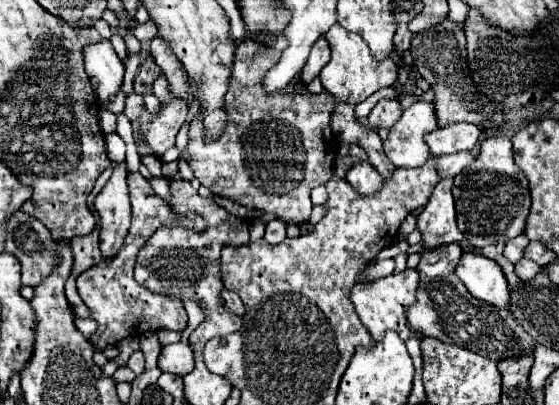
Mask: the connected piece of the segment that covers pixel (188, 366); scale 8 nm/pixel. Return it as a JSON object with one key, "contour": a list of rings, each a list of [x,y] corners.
{"contour":[[[183,339],[181,343],[163,347],[163,351],[159,355],[159,367],[163,373],[173,373],[173,375],[181,375],[181,377],[191,373],[195,363],[193,363],[193,349],[191,349],[189,341]]]}

